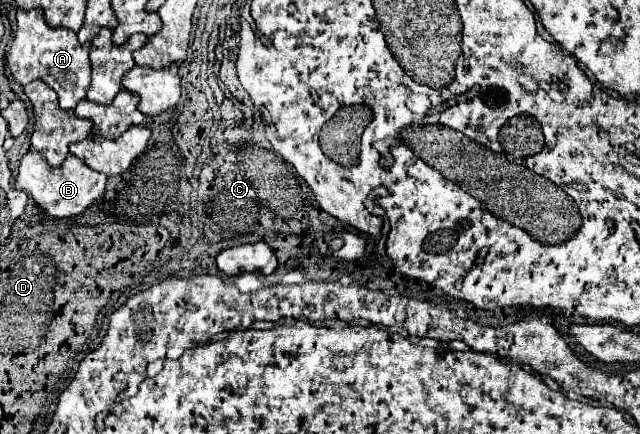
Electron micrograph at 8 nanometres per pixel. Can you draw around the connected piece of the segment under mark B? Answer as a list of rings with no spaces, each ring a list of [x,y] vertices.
[[[28,150],[20,160],[20,172],[16,176],[16,186],[32,196],[36,206],[54,218],[72,218],[82,214],[88,206],[92,206],[104,194],[106,176],[88,168],[84,160],[76,156],[68,156],[62,166],[54,168],[46,162],[46,158],[34,150]]]

